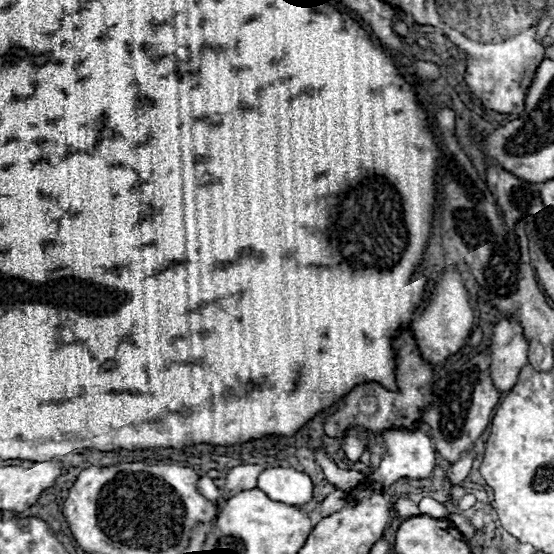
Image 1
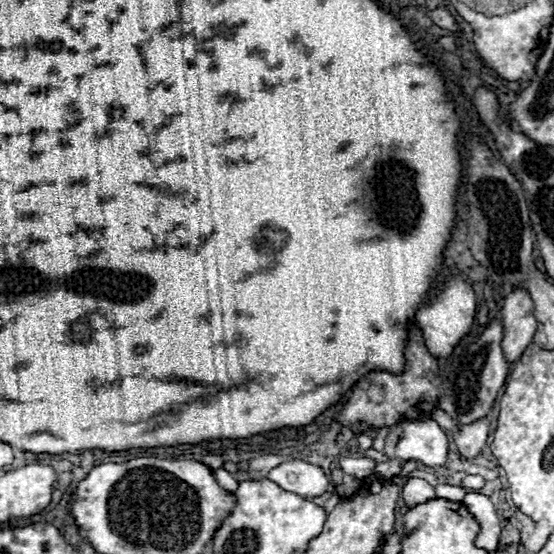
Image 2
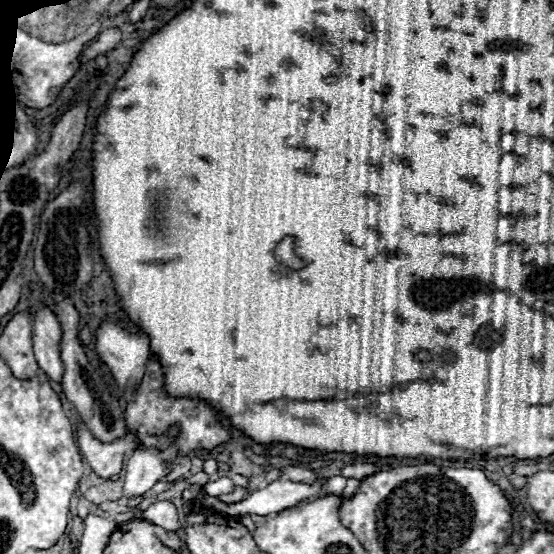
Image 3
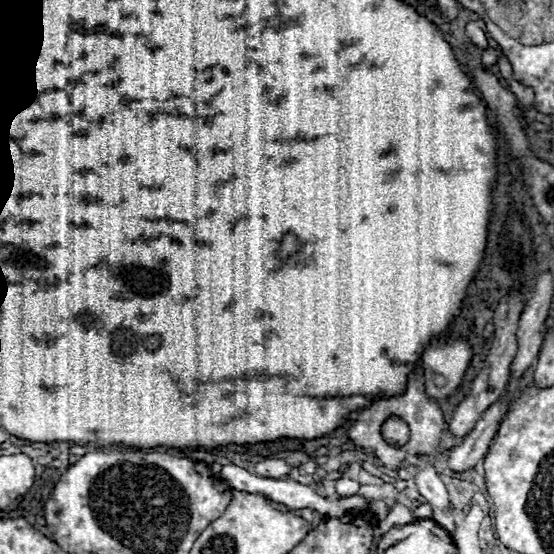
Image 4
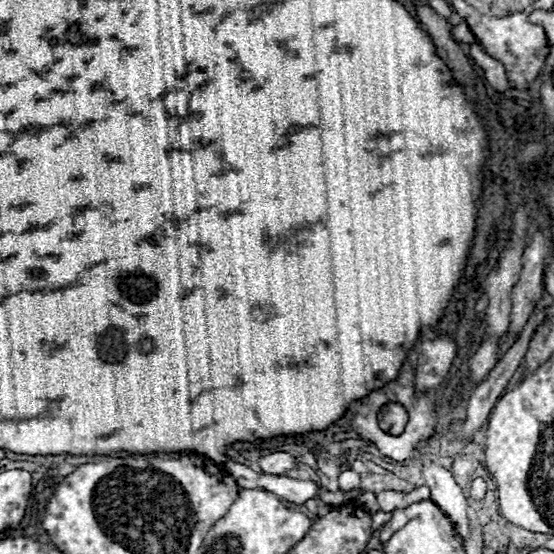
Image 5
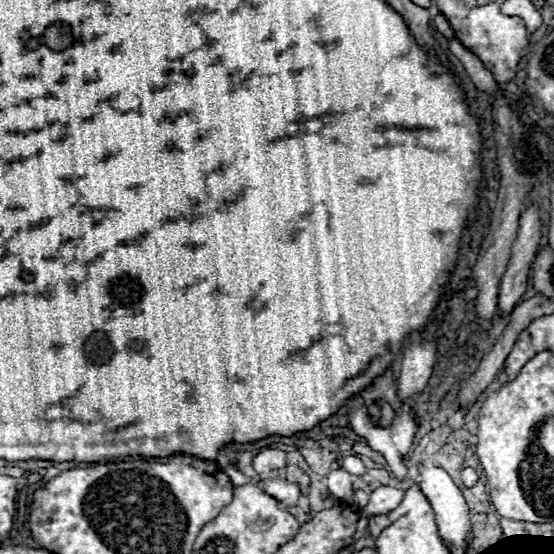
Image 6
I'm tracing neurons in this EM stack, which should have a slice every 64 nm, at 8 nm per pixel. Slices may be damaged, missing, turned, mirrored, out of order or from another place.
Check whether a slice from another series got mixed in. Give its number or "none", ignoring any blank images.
none

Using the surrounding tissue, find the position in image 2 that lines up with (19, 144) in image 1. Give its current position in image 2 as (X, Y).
(33, 136)

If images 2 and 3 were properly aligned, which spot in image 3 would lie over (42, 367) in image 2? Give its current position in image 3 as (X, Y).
(527, 370)

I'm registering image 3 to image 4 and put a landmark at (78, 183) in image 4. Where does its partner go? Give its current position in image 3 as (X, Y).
(501, 199)

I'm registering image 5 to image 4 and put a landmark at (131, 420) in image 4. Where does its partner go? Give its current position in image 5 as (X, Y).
(129, 426)

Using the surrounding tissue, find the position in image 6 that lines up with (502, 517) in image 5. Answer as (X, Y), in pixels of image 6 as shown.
(494, 509)

